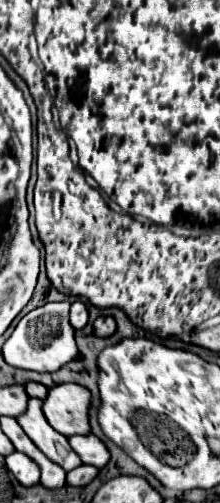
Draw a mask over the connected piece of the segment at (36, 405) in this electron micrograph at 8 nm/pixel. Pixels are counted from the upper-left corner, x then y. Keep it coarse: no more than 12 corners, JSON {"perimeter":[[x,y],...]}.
{"perimeter":[[31,398],[17,422],[49,460],[67,472],[83,462]]}

